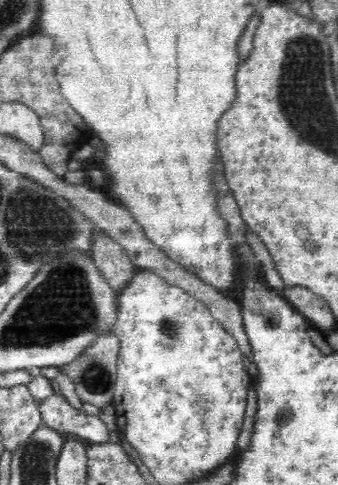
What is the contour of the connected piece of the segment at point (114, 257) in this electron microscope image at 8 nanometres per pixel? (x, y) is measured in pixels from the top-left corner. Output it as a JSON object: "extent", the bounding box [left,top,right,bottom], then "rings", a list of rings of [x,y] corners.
{"extent":[90,230,140,294],"rings":[[[101,230],[93,236],[90,256],[104,280],[117,294],[140,270],[127,251]]]}

